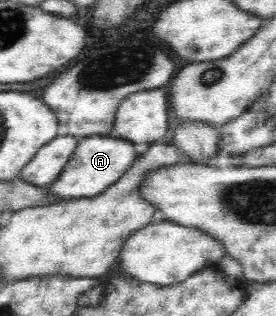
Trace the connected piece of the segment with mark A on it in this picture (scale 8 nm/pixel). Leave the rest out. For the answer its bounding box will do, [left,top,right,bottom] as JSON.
[50,134,140,200]

